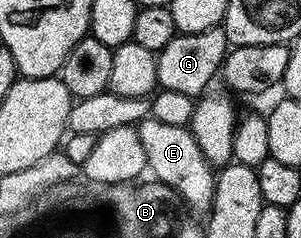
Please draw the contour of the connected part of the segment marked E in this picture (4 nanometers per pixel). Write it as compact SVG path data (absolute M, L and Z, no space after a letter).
M148 116L136 127L147 158L147 168L158 181L172 188L174 193L197 212L208 213L214 198L216 175L198 140L187 126L171 126Z

